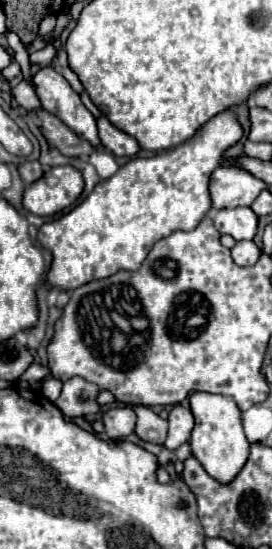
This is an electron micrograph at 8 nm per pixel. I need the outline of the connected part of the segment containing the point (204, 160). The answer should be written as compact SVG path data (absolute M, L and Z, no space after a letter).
M225 110L199 130L199 138L193 138L191 142L181 144L165 154L133 158L131 162L121 166L115 176L99 182L89 194L89 200L85 198L71 212L59 216L57 220L45 222L37 232L37 242L53 256L45 282L51 288L75 290L83 284L89 284L91 280L113 276L119 270L137 270L141 268L143 260L147 258L149 250L157 240L177 230L193 230L201 222L205 212L211 208L207 190L211 172L221 164L223 150L233 146L241 138L241 134L243 132L239 122L235 120L235 110Z

